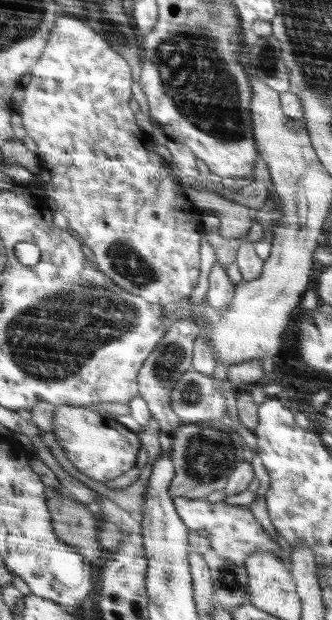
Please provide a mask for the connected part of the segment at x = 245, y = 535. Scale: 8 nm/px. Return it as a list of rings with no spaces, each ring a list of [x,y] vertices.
[[[187,497],[172,498],[181,521],[189,530],[205,529],[208,533],[211,549],[224,557],[228,563],[244,567],[246,559],[256,551],[279,553],[279,544],[275,542],[263,527],[255,520],[249,507],[233,506],[225,502],[209,502],[205,499]]]

